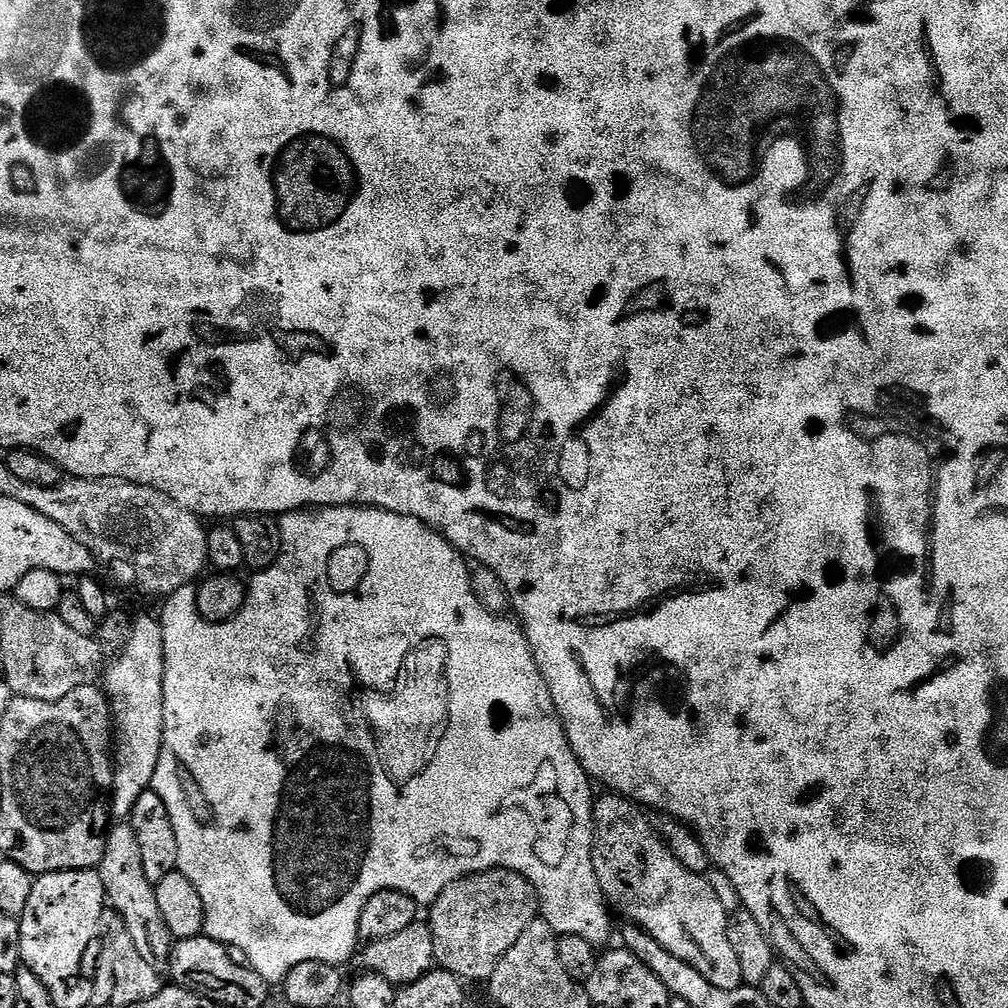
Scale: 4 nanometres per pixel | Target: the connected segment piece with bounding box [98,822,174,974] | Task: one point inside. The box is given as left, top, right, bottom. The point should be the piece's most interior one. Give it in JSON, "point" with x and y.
{"point":[127,890]}

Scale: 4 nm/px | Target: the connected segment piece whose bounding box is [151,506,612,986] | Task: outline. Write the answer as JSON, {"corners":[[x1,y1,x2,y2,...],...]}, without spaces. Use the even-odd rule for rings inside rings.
{"corners":[[349,506,286,512,279,517,279,522,284,535,284,553,278,558,276,564,271,564,269,568,257,571,253,575,256,577,253,578,252,584,250,580,247,585,248,596,244,599,242,610,234,619,225,620,222,624,211,624,210,621,200,617,200,611,194,606,191,599,180,600,181,597,172,596,166,602,168,604,168,624,166,620,164,745,152,779,151,791,156,792,158,798,162,798,162,802,166,802,166,806,170,810,170,820,174,822,174,834,178,838,178,870,182,874,186,874,186,878,190,878,190,882,194,882,194,886,198,886,198,894,202,894,202,906,206,910,203,935,231,946,243,957,248,967,254,969,269,986,276,986,286,978,286,974,290,974,290,970,294,970,294,966,298,966,298,962,326,962,344,966,351,956,353,959,357,955,358,945,361,943,362,910,366,906,366,902,370,902,370,898,374,898,374,894,378,894,382,890,394,890,407,896,413,896,417,904,421,906,431,906,438,898,438,894,442,894,442,890,446,890,446,886,450,886,450,882,461,880,463,876,472,876,476,872,485,872,491,868,505,868,522,874,522,878,526,878,530,882,530,886,534,886,536,899,540,901,539,915,556,931,557,937,577,936,586,938,586,942,591,944,603,946,612,936,612,920,608,917,610,908,598,886,598,878,594,874,594,862,592,861,592,806,594,803,592,787,594,784,584,772,584,767,580,765,578,758,572,753,572,747,564,733,560,716,550,698,550,690,538,670,534,654,524,636,524,629,515,619,490,614,490,610,486,610,486,606,482,606,482,602,478,602,478,598,474,598,469,561,452,547,452,543,446,537,439,536,433,528,427,528,421,520,415,520,413,516,394,514,381,508],[344,544,364,544,364,548,368,548,368,552,372,552,372,572,368,572,368,580,364,580,364,584,360,584,360,588,356,588,356,592,352,592,352,596,348,596,348,592,344,592,344,596,336,596,336,592,332,592,332,588,328,588,328,556,332,556,332,552,360,552,360,548,344,548],[420,636,444,636,444,640,448,640,448,648,452,648,452,660,448,660,448,676,452,676,452,728,448,728,448,740,444,740,444,748,440,748,440,756,436,756,436,764,432,764,432,768,428,768,428,776,420,776,420,780,416,780,416,784,408,784,408,788,404,788,404,792,396,792,396,788,392,788,392,784,388,784,388,780,384,780,384,772,380,772,380,760,376,760,376,748,372,748,372,744,356,744,356,740,352,740,352,736,348,736,348,716,344,716,344,708,348,708,348,660,352,660,352,664,356,664,356,672,360,672,360,680,368,680,368,684,376,684,376,688,388,688,388,684,392,684,392,680,396,680,396,672,400,672,400,660,404,660,404,652,408,652,408,648,412,648,412,644,416,644,416,640,420,640]]}

